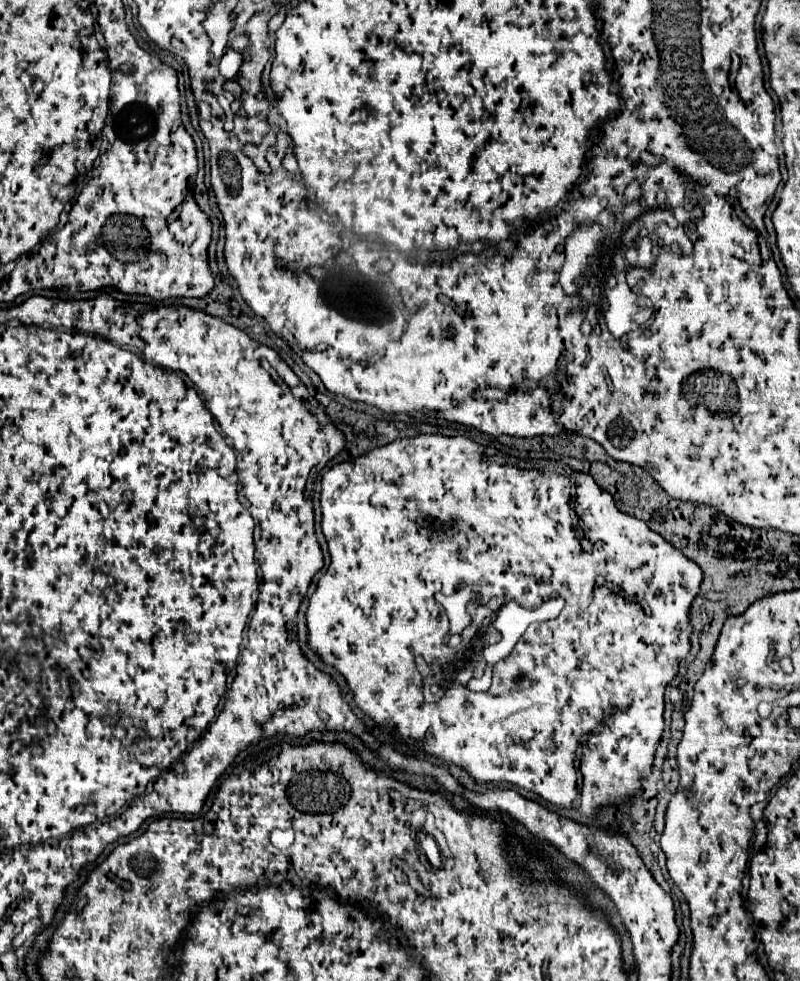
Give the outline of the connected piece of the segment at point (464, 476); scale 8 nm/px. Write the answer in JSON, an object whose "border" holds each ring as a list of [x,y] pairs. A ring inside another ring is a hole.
{"border":[[[415,435],[415,437],[407,437],[407,439],[395,439],[393,443],[387,443],[387,445],[383,445],[383,447],[375,447],[375,449],[371,449],[369,453],[359,455],[357,459],[343,461],[343,463],[337,463],[335,467],[331,467],[331,469],[323,475],[323,481],[321,481],[321,485],[323,485],[323,489],[321,489],[321,511],[323,511],[321,527],[323,527],[323,535],[325,535],[325,539],[327,539],[327,543],[329,543],[331,565],[329,565],[329,569],[325,571],[325,575],[319,579],[317,589],[315,589],[315,593],[313,593],[311,601],[309,601],[309,609],[307,609],[307,645],[309,645],[309,649],[313,649],[315,655],[321,657],[321,661],[323,661],[325,665],[337,669],[337,671],[343,675],[343,679],[347,681],[347,685],[349,685],[349,689],[351,689],[351,693],[353,693],[353,699],[355,699],[357,707],[359,707],[367,717],[371,717],[377,725],[393,725],[393,727],[397,729],[397,733],[399,733],[403,739],[409,739],[409,737],[411,737],[415,743],[425,743],[425,739],[427,739],[427,753],[429,753],[429,755],[433,755],[433,757],[445,761],[447,765],[455,765],[455,767],[467,771],[467,773],[473,777],[475,783],[481,783],[481,785],[485,785],[485,783],[513,783],[513,785],[517,785],[517,787],[521,787],[521,789],[527,789],[527,791],[531,791],[531,793],[537,793],[537,795],[539,795],[541,799],[545,799],[547,803],[553,803],[553,805],[563,807],[563,809],[573,807],[573,801],[577,801],[577,809],[579,809],[585,817],[597,817],[603,807],[621,805],[623,801],[635,797],[635,795],[641,791],[643,777],[653,771],[655,751],[657,751],[657,745],[659,745],[659,741],[661,741],[661,737],[663,737],[663,727],[665,727],[665,721],[663,721],[663,711],[665,711],[663,693],[665,693],[665,687],[677,677],[677,673],[679,673],[679,663],[691,653],[691,633],[693,633],[693,625],[691,625],[689,609],[691,609],[693,599],[695,599],[697,593],[699,593],[699,585],[701,585],[703,573],[701,573],[701,569],[699,569],[697,563],[689,561],[677,547],[673,547],[669,541],[665,541],[659,533],[651,531],[645,521],[641,521],[641,519],[637,519],[637,517],[631,517],[631,515],[627,515],[627,513],[621,513],[621,511],[617,509],[617,503],[613,501],[613,495],[607,493],[607,491],[603,491],[603,489],[593,481],[593,477],[587,477],[587,473],[573,471],[567,465],[563,465],[563,469],[567,472],[570,479],[567,475],[563,475],[563,473],[557,473],[557,471],[555,471],[555,465],[553,465],[549,459],[539,459],[539,461],[535,461],[535,463],[525,463],[525,461],[523,461],[523,463],[517,463],[515,457],[509,457],[509,455],[505,455],[505,453],[493,449],[493,447],[483,447],[483,445],[479,445],[479,443],[467,437],[445,437],[445,435]],[[571,480],[576,487],[574,511],[573,497],[571,497],[571,487],[573,487]],[[575,513],[578,516],[578,523],[581,529],[579,530],[579,535],[577,535],[575,519],[573,519]],[[579,537],[589,539],[589,541],[595,545],[595,549],[593,549],[593,551],[585,551],[583,545],[581,545],[581,541],[579,541]],[[465,581],[473,581],[473,585],[479,587],[479,591],[485,591],[485,601],[487,601],[489,597],[503,597],[505,601],[517,601],[521,607],[537,607],[539,603],[551,599],[553,593],[557,593],[557,595],[565,601],[565,609],[561,611],[556,619],[559,621],[559,641],[551,641],[551,643],[549,643],[549,651],[547,651],[547,649],[537,649],[537,653],[509,653],[507,659],[503,659],[503,661],[499,661],[497,665],[493,665],[493,675],[495,675],[495,679],[493,679],[489,691],[485,691],[485,693],[469,691],[467,701],[471,701],[471,705],[465,705],[465,703],[449,703],[449,695],[431,695],[431,691],[429,691],[429,687],[425,687],[423,675],[419,673],[417,663],[415,663],[415,657],[417,657],[417,655],[423,655],[425,661],[431,663],[431,661],[433,661],[433,641],[443,641],[443,637],[447,635],[447,629],[449,629],[447,613],[445,613],[443,605],[439,605],[439,603],[435,601],[435,593],[453,595],[453,591],[457,591],[459,585],[463,585]]]}

